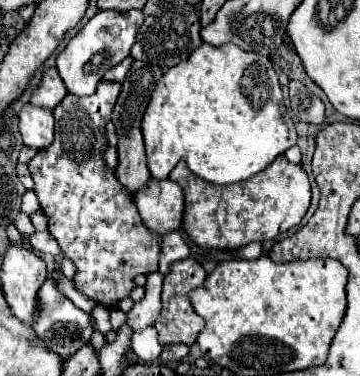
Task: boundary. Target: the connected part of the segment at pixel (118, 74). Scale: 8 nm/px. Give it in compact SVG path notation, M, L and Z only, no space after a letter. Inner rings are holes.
M127 57L125 61L121 61L121 63L119 63L119 65L115 65L113 69L109 69L109 71L103 75L103 79L105 79L105 81L121 83L121 81L125 79L125 71L131 67L131 63L133 63L133 59L131 59L131 57Z

